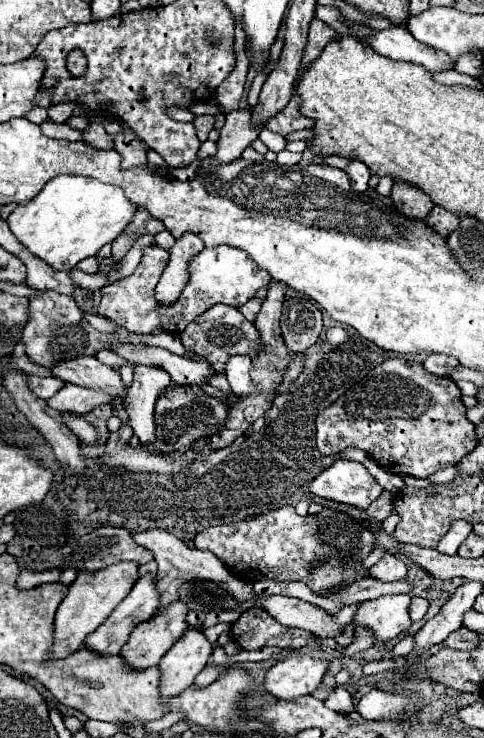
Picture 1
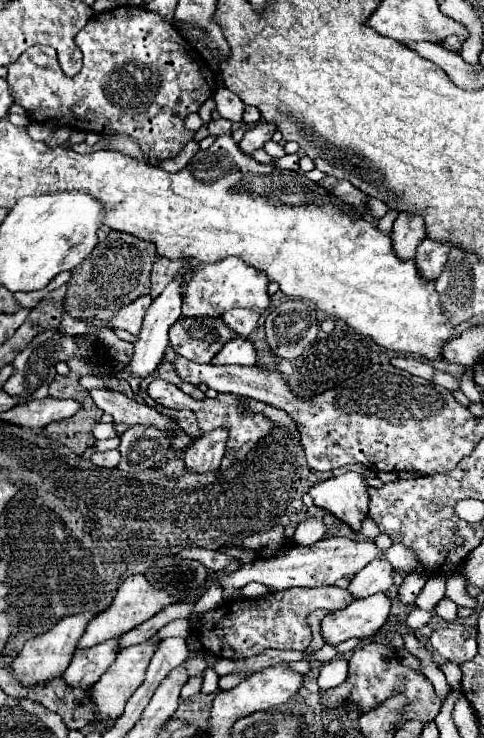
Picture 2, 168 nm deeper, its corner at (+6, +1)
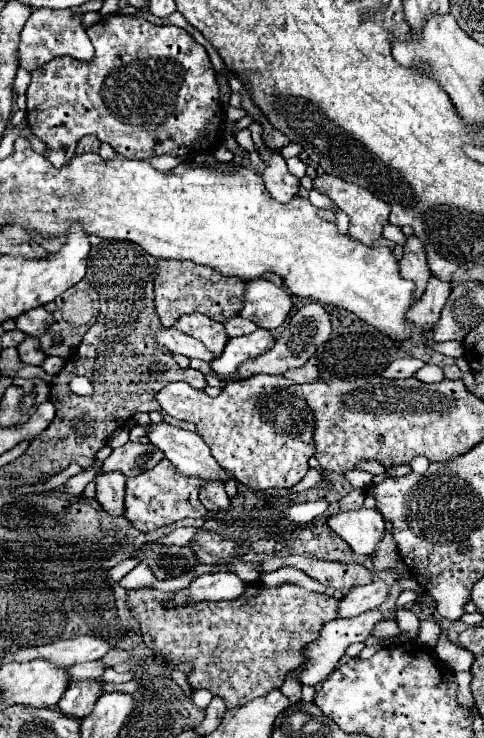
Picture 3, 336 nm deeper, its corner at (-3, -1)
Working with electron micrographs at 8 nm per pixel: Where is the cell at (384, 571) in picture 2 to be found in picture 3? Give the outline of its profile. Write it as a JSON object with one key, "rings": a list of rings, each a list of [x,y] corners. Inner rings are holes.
{"rings":[[[375,580],[365,586],[355,586],[347,594],[347,598],[339,602],[339,618],[357,616],[365,610],[380,607],[387,598],[389,598],[389,588],[383,580]]]}

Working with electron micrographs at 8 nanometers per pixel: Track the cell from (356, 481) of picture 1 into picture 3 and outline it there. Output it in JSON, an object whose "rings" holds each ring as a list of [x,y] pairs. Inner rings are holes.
{"rings":[[[357,508],[357,510],[339,510],[327,518],[327,524],[337,532],[353,552],[361,556],[371,556],[375,544],[385,532],[385,520],[377,508]]]}

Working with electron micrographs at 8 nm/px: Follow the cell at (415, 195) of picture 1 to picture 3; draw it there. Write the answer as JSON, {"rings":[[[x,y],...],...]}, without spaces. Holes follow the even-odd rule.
{"rings":[[[413,234],[407,236],[405,246],[403,246],[403,258],[399,260],[399,274],[403,278],[409,278],[415,282],[415,292],[419,292],[419,296],[423,294],[427,280],[431,276],[431,270],[427,266],[427,252],[423,248],[423,242],[419,238],[415,238]]]}

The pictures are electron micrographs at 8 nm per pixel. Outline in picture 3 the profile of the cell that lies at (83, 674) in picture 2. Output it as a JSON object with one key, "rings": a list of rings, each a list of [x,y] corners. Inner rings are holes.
{"rings":[[[73,680],[59,700],[59,708],[63,714],[73,718],[83,718],[91,714],[95,700],[103,694],[103,682],[97,680]]]}

